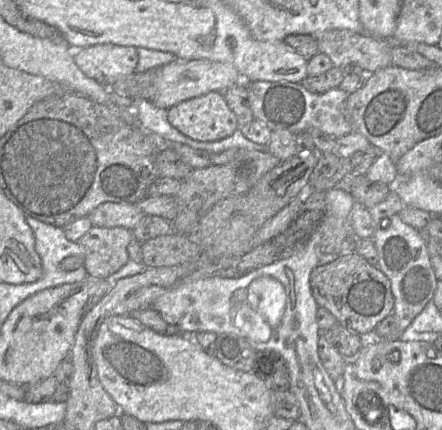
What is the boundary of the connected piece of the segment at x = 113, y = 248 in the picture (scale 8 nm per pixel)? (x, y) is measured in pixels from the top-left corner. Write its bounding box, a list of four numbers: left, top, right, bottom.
[78,226,134,279]

